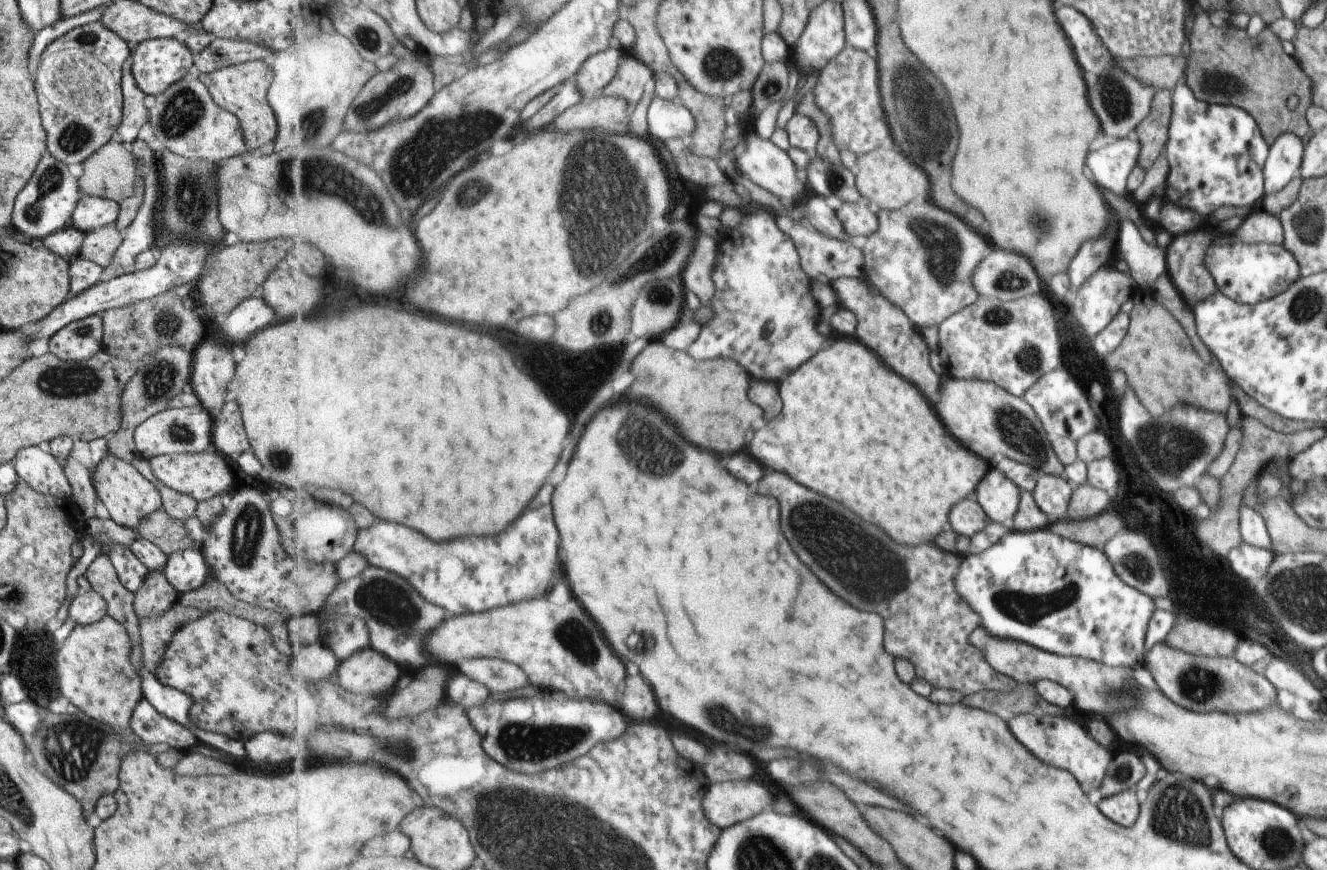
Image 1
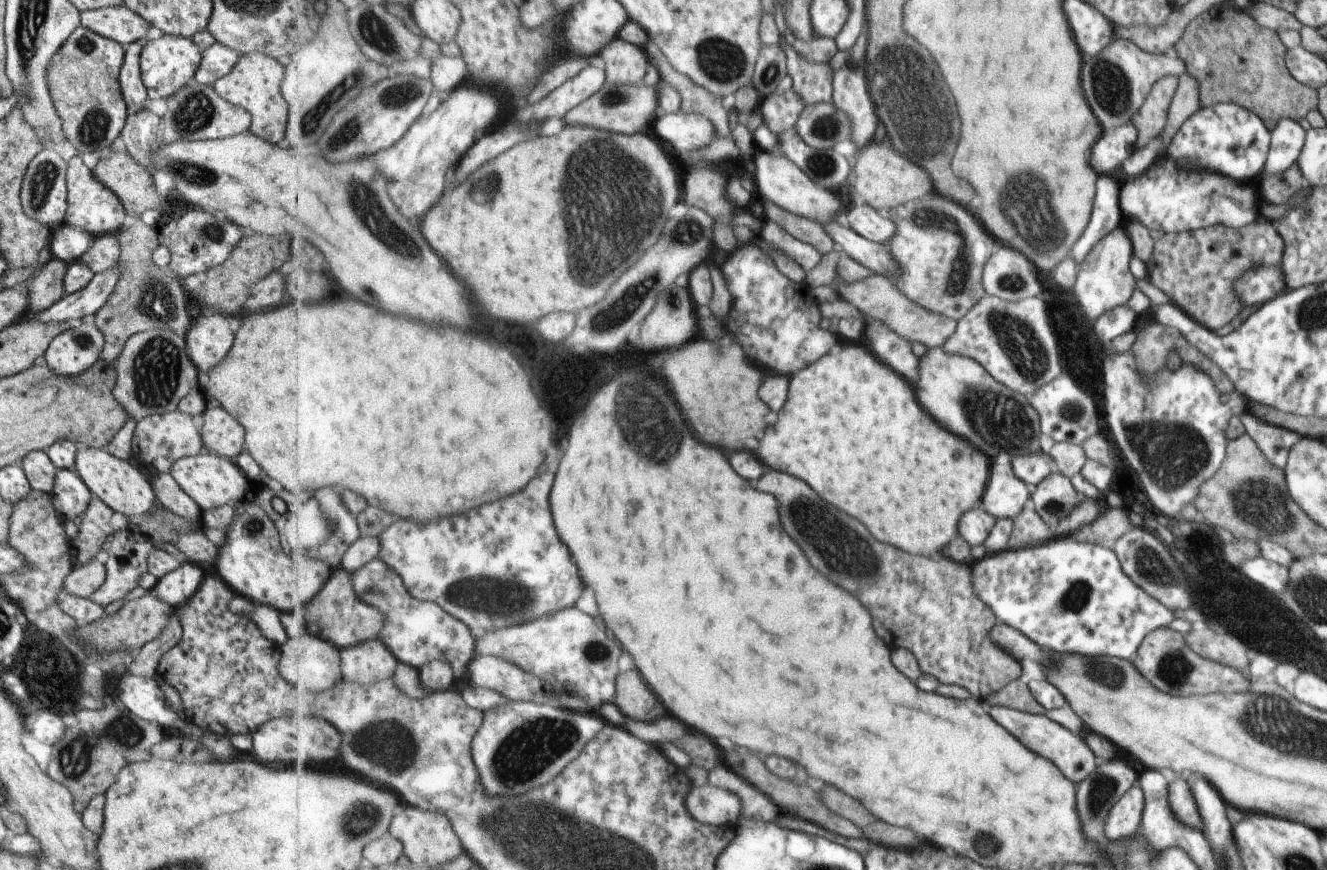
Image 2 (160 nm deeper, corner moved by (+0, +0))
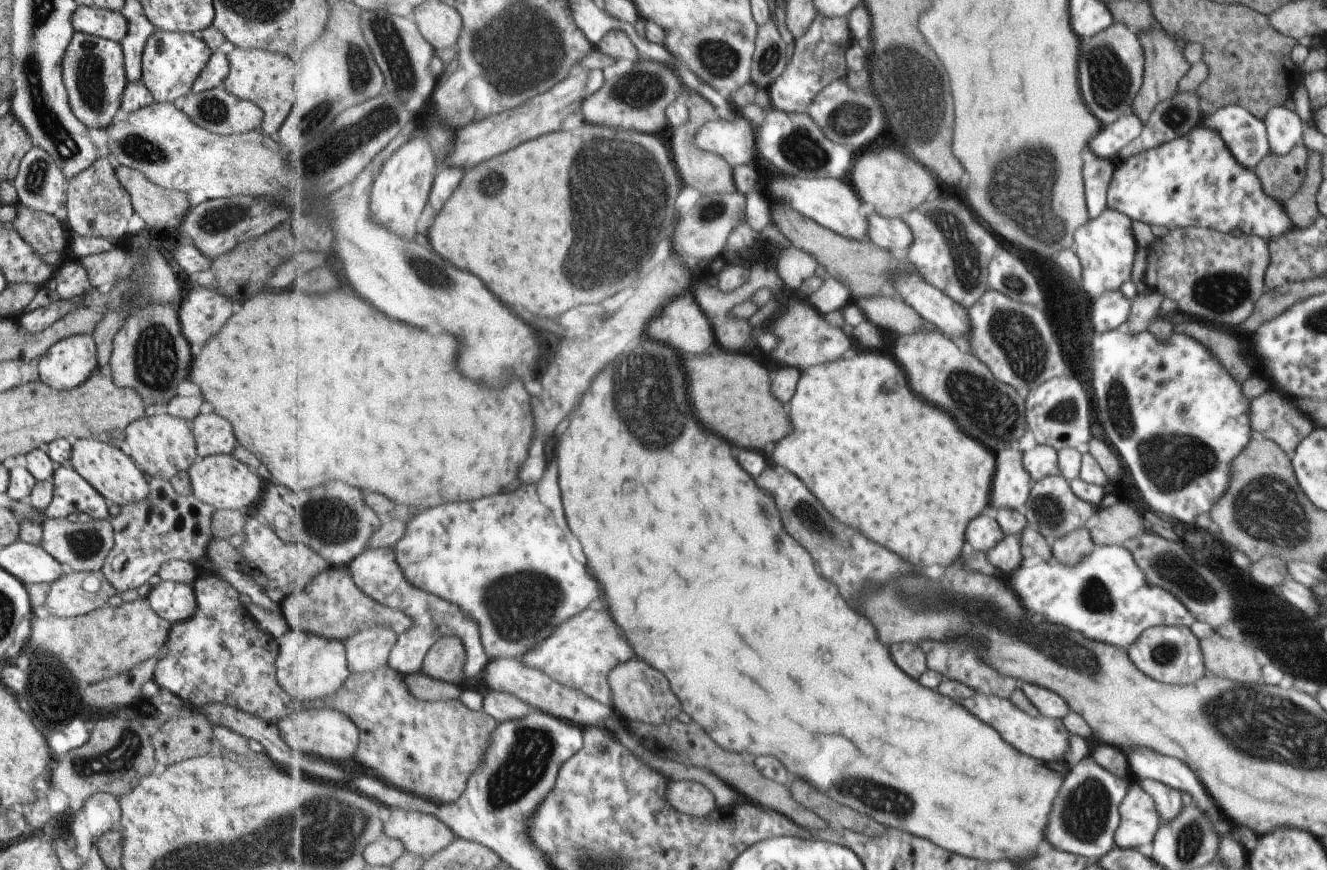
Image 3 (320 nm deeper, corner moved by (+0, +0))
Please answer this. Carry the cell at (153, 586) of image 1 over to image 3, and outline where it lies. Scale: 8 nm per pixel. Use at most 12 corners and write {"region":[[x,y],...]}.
{"region":[[145,597],[32,616],[28,645],[93,684],[155,656]]}

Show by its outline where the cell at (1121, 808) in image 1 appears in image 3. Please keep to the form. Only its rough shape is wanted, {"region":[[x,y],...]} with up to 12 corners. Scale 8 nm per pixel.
{"region":[[1135,781],[1120,806],[1119,848],[1149,844],[1159,831],[1152,796]]}

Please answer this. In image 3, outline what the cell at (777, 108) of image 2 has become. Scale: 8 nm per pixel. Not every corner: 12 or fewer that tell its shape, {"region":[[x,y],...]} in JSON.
{"region":[[816,14],[769,86],[771,108],[807,113],[849,75],[846,15]]}

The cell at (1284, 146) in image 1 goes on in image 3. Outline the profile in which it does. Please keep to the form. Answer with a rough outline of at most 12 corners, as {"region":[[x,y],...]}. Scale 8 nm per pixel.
{"region":[[1283,105],[1267,110],[1269,146],[1276,156],[1301,142],[1299,115]]}

